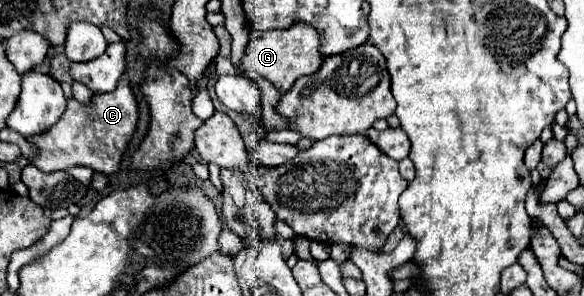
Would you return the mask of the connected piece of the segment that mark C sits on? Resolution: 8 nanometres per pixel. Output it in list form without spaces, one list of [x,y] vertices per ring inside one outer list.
[[[124,75],[114,91],[94,95],[90,107],[84,107],[76,99],[70,99],[64,115],[58,119],[56,125],[52,125],[48,133],[28,137],[26,141],[38,147],[38,153],[30,163],[44,173],[70,169],[76,165],[90,167],[92,171],[106,175],[116,173],[120,167],[122,153],[126,151],[126,145],[136,129],[136,123],[138,123],[138,103],[134,99],[128,77]]]

